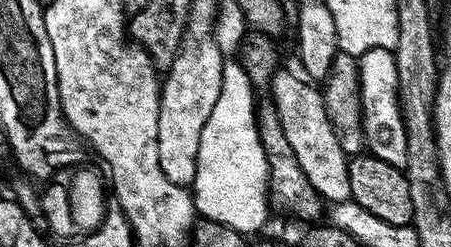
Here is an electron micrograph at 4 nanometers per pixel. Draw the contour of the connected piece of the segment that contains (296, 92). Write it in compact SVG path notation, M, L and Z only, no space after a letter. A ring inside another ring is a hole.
M279 69L271 76L269 84L270 102L281 121L281 129L285 129L285 141L289 141L293 154L297 156L297 165L301 165L305 177L309 177L309 185L313 185L328 204L346 203L351 199L347 172L349 157L341 149L337 133L333 133L333 125L329 125L320 88L296 75Z

